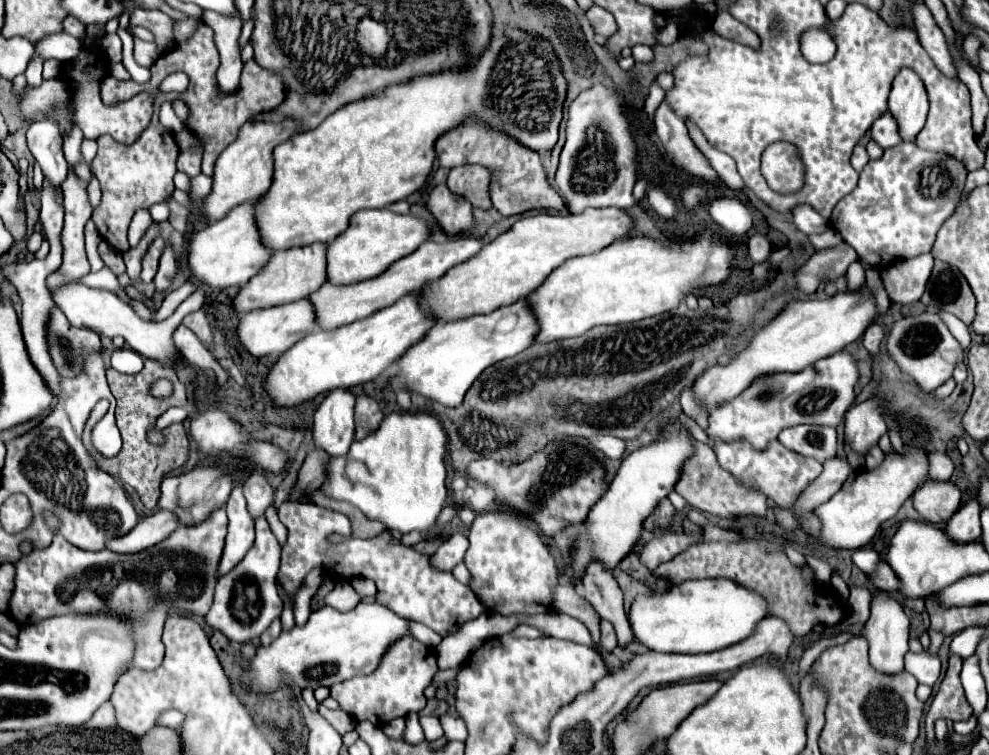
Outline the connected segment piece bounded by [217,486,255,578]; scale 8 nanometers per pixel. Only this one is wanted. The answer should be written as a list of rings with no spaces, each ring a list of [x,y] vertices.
[[[237,486],[231,492],[225,510],[229,516],[229,526],[227,526],[227,538],[225,538],[225,548],[219,562],[217,578],[225,576],[233,566],[237,566],[237,562],[241,562],[241,558],[247,554],[247,550],[253,546],[255,540],[253,518],[247,512],[241,486]]]

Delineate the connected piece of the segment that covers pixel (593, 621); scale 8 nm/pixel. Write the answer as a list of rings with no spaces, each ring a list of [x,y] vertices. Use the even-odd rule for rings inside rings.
[[[559,582],[557,586],[553,586],[552,607],[556,611],[560,611],[569,616],[579,618],[591,632],[593,642],[599,646],[599,616],[595,614],[595,610],[585,602],[583,596],[579,596],[575,592],[575,588],[567,582]]]

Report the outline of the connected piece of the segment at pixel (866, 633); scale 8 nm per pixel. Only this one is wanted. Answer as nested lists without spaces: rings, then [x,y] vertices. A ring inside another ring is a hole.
[[[877,592],[871,600],[871,616],[861,630],[861,636],[869,642],[869,662],[885,676],[905,672],[905,654],[909,652],[909,618],[903,606],[889,598],[885,592]]]

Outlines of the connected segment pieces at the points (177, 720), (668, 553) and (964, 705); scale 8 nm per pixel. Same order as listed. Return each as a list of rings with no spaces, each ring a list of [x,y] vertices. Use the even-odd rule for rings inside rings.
[[[165,710],[165,714],[161,714],[161,718],[157,720],[159,726],[169,726],[169,728],[177,728],[183,722],[183,714],[177,710]]]
[[[673,528],[661,530],[643,550],[641,550],[641,562],[649,568],[655,570],[659,564],[675,558],[679,552],[689,548],[693,542],[701,538],[699,534],[687,534],[687,532],[677,532]]]
[[[949,654],[949,668],[947,674],[933,696],[931,708],[925,716],[925,730],[927,736],[933,738],[933,724],[937,718],[945,720],[969,720],[973,710],[965,698],[965,690],[961,684],[961,668],[963,668],[963,658]]]

